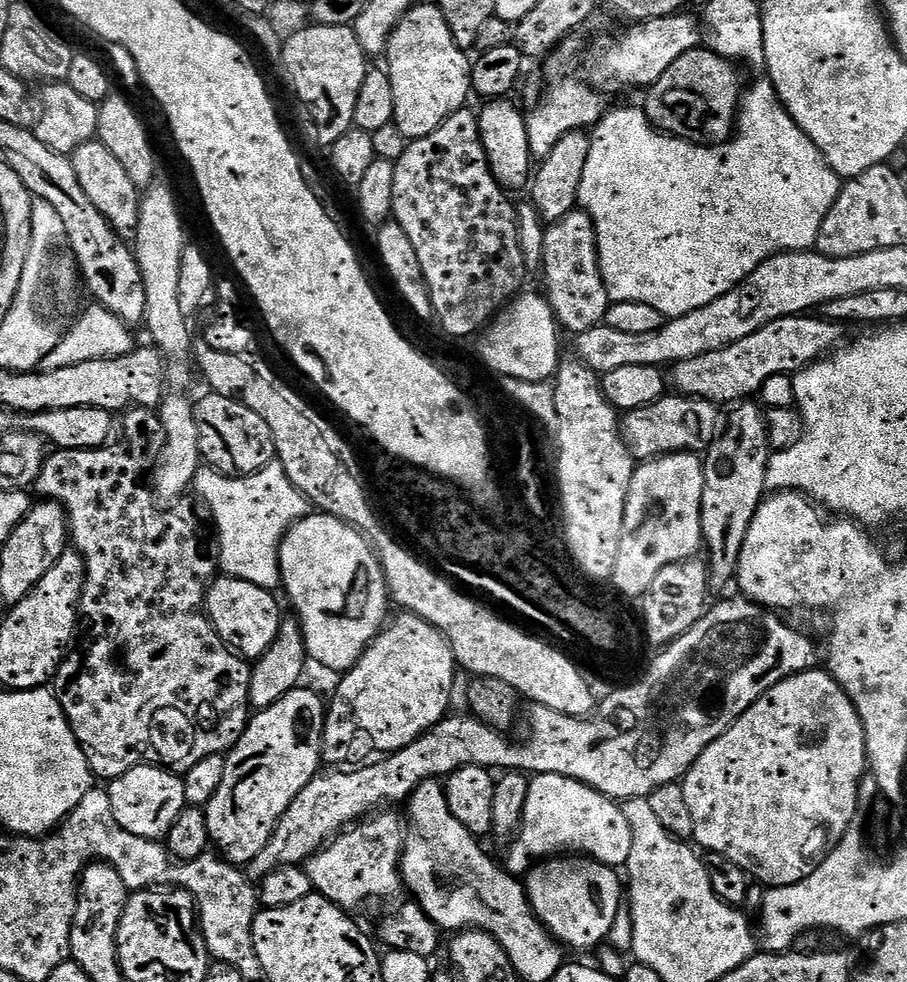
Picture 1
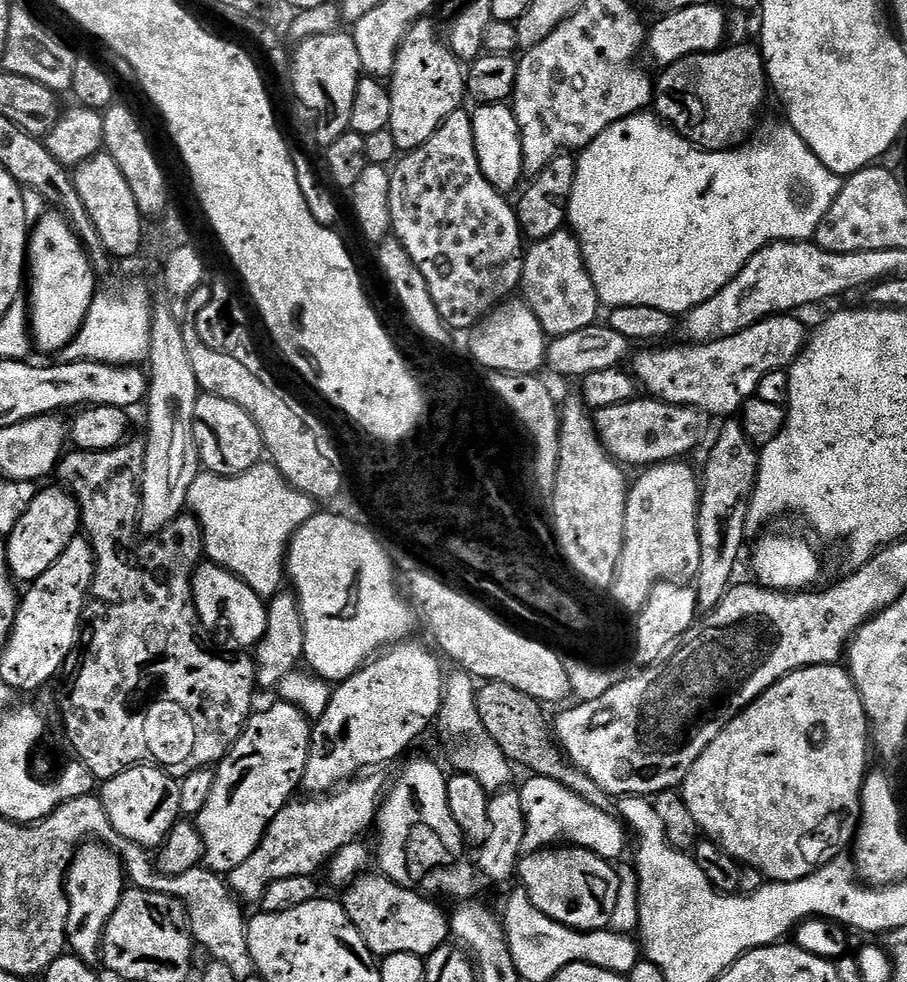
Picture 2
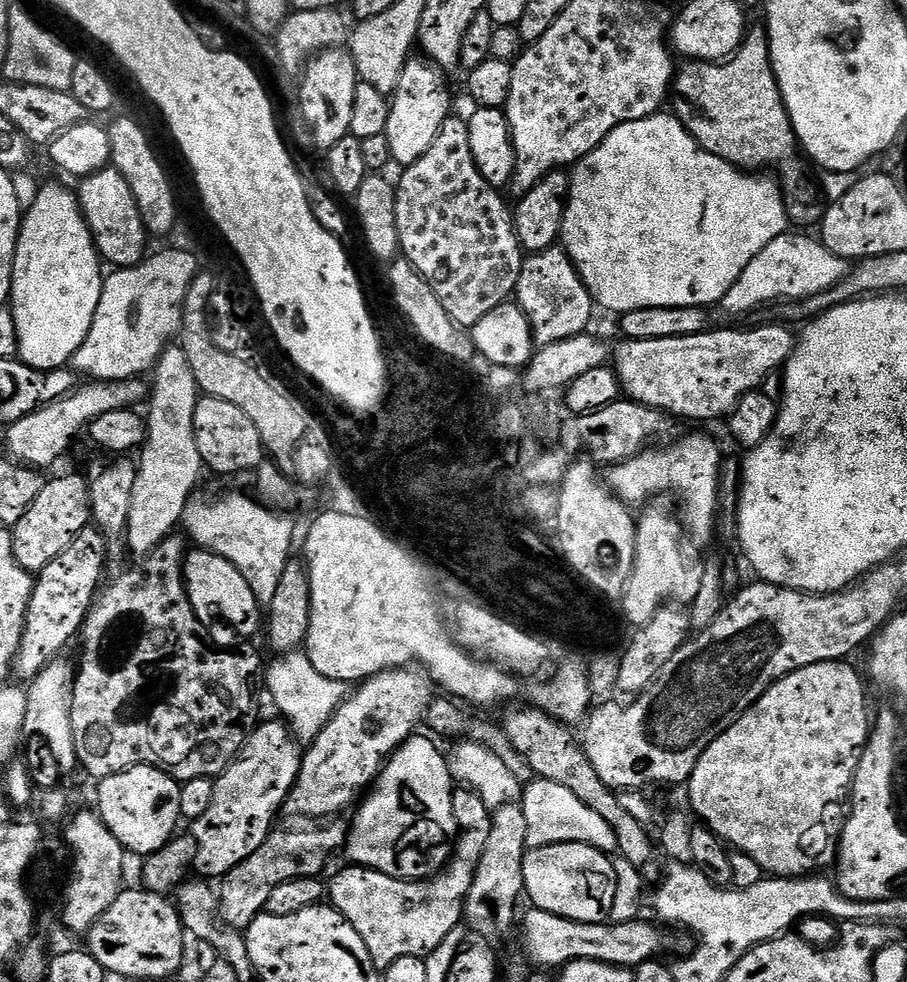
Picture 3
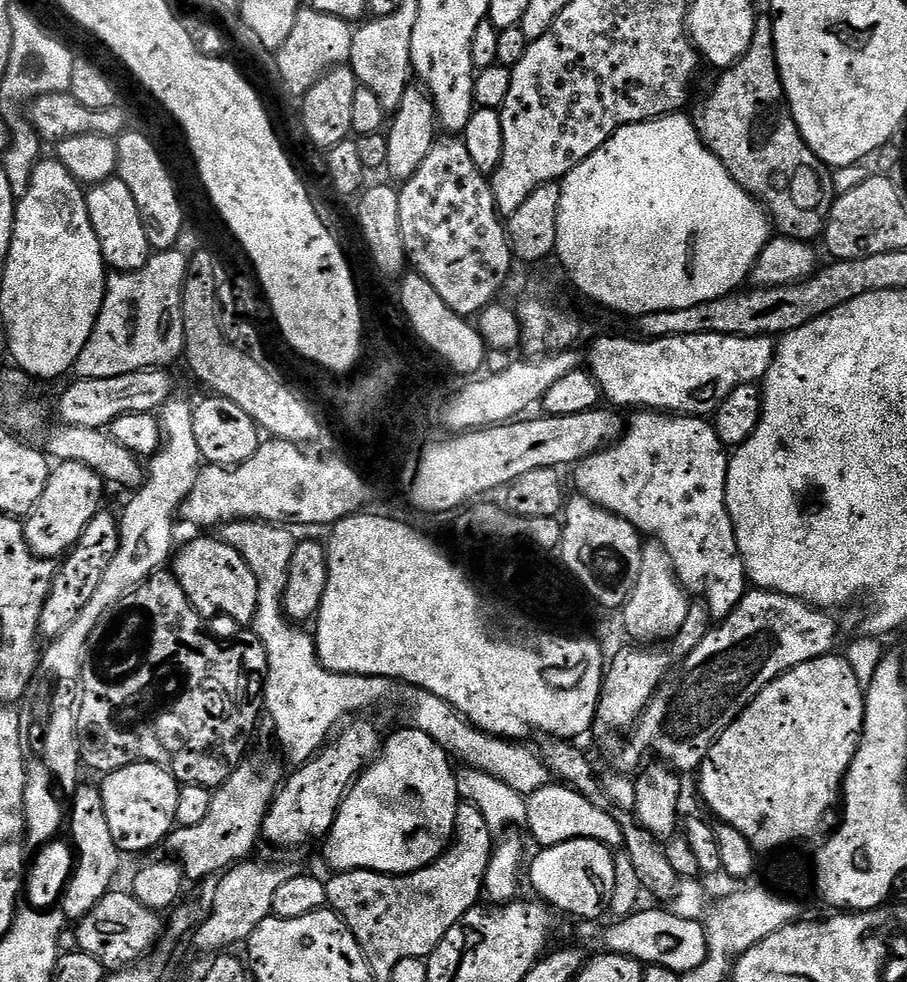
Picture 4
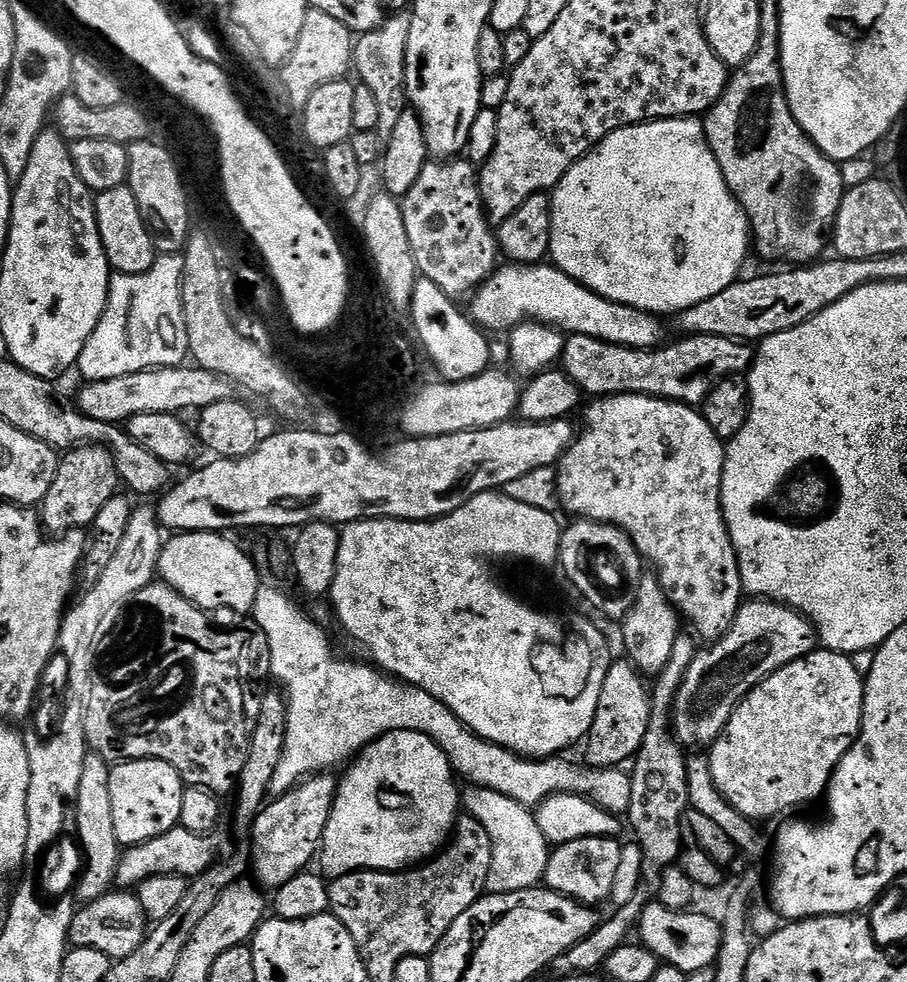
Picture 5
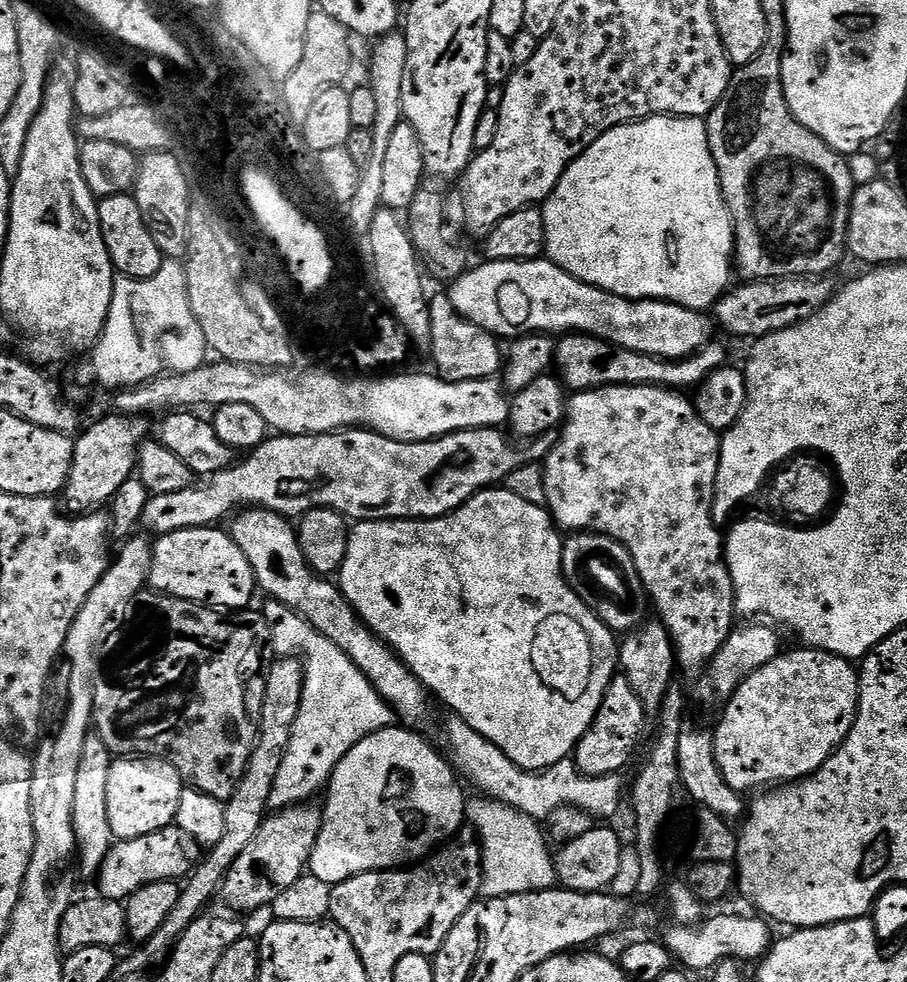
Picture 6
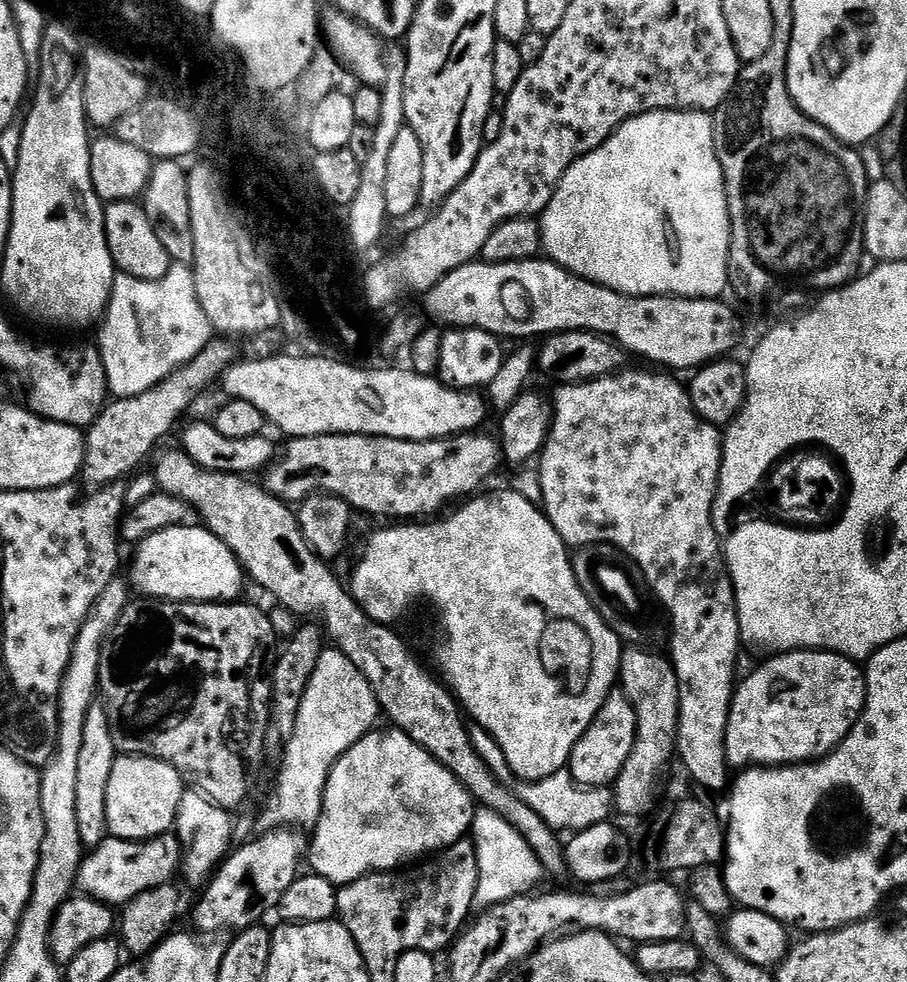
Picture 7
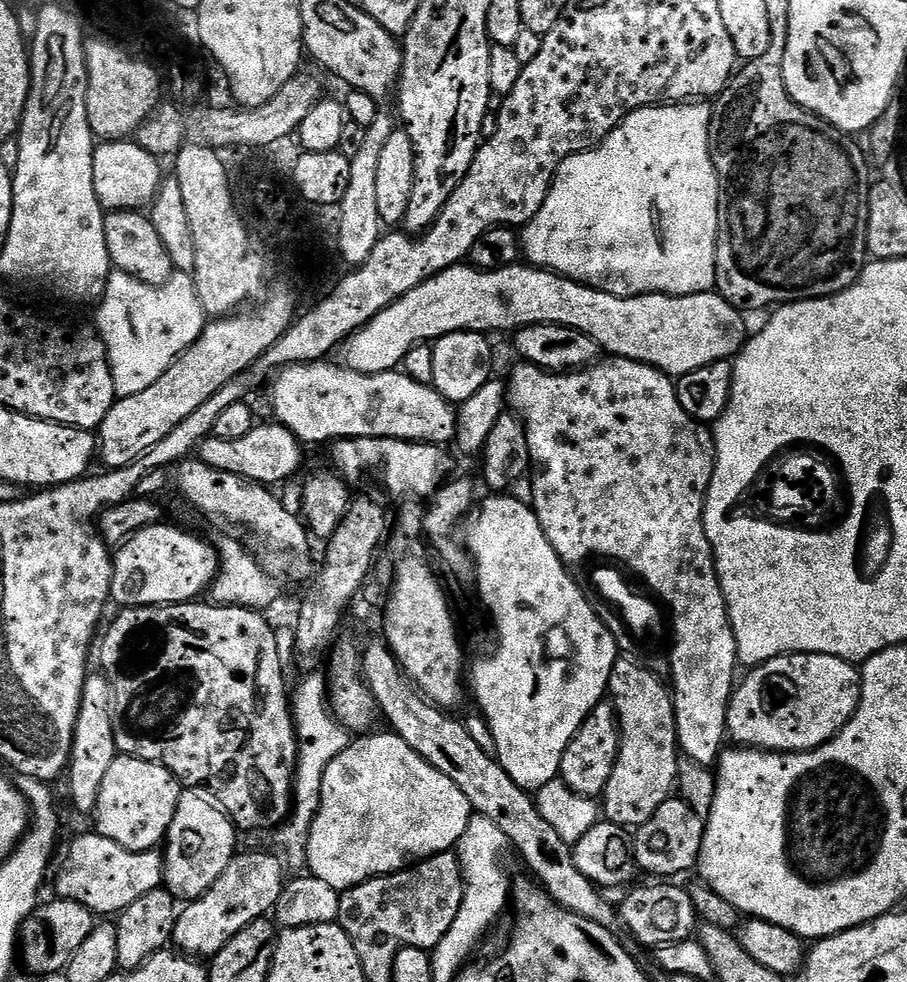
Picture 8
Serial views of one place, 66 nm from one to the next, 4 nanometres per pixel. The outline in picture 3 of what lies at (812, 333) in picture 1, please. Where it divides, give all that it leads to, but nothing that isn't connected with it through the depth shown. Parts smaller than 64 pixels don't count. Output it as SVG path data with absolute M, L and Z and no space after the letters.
M767 322L761 328L720 328L717 332L712 332L713 330L705 330L699 332L698 334L690 334L689 336L679 336L678 338L650 338L649 340L626 340L621 339L619 341L620 345L614 348L614 371L618 379L620 379L620 390L621 393L627 399L638 402L642 406L647 408L653 408L659 412L664 412L668 416L673 418L679 418L681 421L684 420L716 420L721 416L721 418L727 417L731 413L732 409L736 407L737 402L744 397L747 392L757 391L761 387L760 384L772 371L783 369L784 365L788 363L789 356L792 355L792 350L794 347L794 332L792 332L780 322Z

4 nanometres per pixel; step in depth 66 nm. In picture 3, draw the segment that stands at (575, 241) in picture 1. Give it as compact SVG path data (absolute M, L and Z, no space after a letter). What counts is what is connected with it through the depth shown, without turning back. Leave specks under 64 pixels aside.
M553 246L544 252L534 252L523 257L514 300L528 316L532 337L539 347L566 342L566 338L582 336L589 331L594 301L563 247Z

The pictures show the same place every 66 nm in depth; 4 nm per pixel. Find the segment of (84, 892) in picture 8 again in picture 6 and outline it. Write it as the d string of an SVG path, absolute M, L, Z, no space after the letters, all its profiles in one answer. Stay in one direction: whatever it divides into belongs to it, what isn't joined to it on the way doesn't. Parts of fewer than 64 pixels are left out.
M175 826L154 830L154 834L146 834L142 838L116 840L98 873L99 895L106 900L127 901L128 897L147 884L163 880L183 881L191 876L192 869L201 859L202 846L189 832Z

